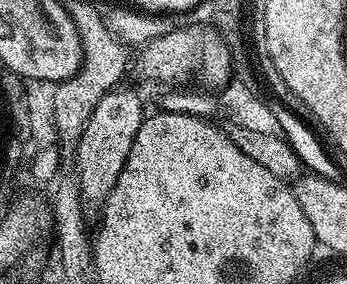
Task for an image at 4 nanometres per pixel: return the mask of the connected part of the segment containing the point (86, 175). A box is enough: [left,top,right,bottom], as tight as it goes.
[77,84,147,196]

